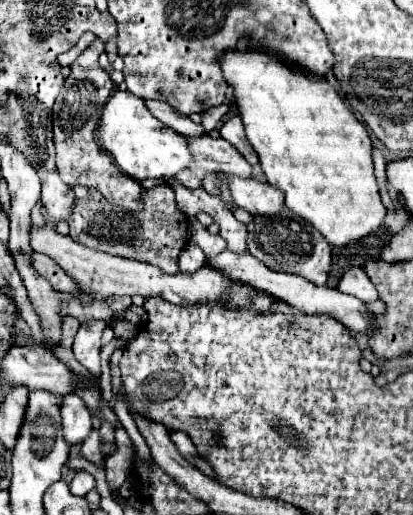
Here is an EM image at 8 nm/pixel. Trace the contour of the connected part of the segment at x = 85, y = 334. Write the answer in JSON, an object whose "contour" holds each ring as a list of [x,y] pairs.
{"contour":[[[104,321],[82,323],[72,345],[76,359],[94,375],[100,373],[100,337],[104,327],[106,327]]]}

